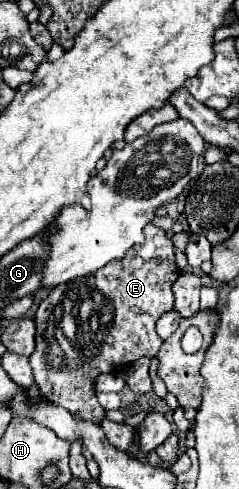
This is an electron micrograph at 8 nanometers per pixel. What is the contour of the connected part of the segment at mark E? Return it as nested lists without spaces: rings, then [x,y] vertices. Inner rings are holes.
[[[156,226],[146,228],[146,240],[140,246],[134,246],[122,260],[110,262],[106,268],[100,268],[92,276],[82,276],[60,284],[50,290],[36,310],[36,350],[30,356],[30,366],[40,388],[40,394],[54,402],[56,406],[66,408],[76,418],[90,420],[100,424],[104,408],[98,404],[94,382],[100,374],[112,374],[116,368],[136,362],[138,358],[154,358],[162,346],[154,326],[156,320],[170,312],[174,306],[172,284],[178,278],[178,266],[174,260],[174,244],[164,230]],[[54,330],[62,330],[66,340],[54,338]]]

